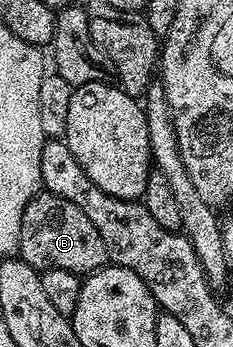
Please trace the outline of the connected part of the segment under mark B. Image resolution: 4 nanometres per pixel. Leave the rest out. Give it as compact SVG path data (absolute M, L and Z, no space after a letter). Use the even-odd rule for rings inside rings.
M38 193L33 196L27 209L23 209L19 258L39 272L71 269L71 273L84 277L106 266L109 254L103 245L103 237L99 237L99 229L87 221L83 209L75 209L71 201L58 195Z

